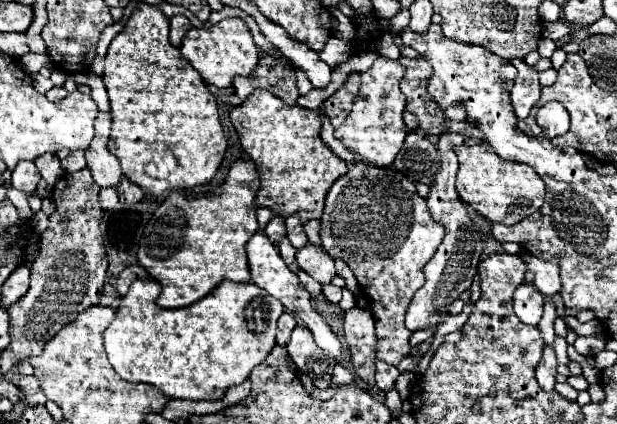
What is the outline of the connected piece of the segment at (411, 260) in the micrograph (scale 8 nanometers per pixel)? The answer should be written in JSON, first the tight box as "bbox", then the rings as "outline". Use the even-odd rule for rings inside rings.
{"bbox":[320,162,444,366],"outline":[[[362,162],[350,164],[348,172],[334,182],[334,186],[326,196],[326,206],[320,222],[322,222],[320,240],[324,250],[332,258],[340,258],[352,268],[362,292],[368,296],[372,304],[378,336],[376,356],[392,366],[398,366],[410,352],[408,340],[412,336],[412,332],[406,330],[404,326],[404,314],[408,310],[408,304],[412,302],[412,296],[416,294],[418,288],[422,288],[422,282],[426,280],[422,268],[434,256],[434,250],[440,246],[444,238],[442,226],[438,226],[438,222],[430,218],[426,200],[416,192],[414,182],[410,182],[404,174],[398,174],[398,170],[390,166],[380,168]]]}

